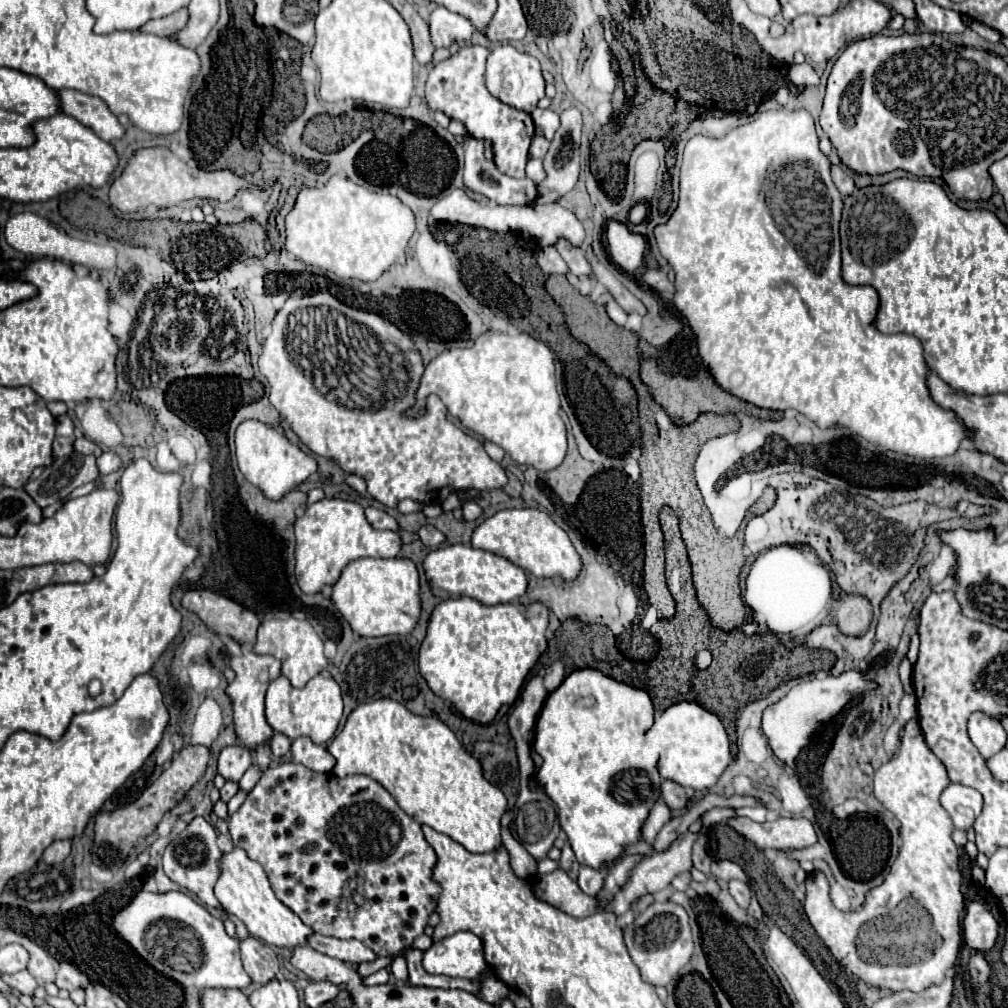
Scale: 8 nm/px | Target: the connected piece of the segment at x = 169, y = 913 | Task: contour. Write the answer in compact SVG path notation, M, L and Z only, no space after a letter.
M138 892L136 898L116 914L114 930L158 972L176 980L184 988L236 988L246 990L252 980L242 968L242 960L238 954L238 942L226 934L222 920L212 918L212 914L196 904L190 896L182 892L168 892L168 894L152 894L152 892Z

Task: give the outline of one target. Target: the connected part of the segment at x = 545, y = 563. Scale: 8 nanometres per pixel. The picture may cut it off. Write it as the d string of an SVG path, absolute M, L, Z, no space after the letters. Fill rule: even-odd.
M514 508L494 514L474 530L472 546L508 558L510 562L538 578L560 576L566 582L574 582L582 570L580 554L572 546L568 534L550 518L550 514L536 508Z

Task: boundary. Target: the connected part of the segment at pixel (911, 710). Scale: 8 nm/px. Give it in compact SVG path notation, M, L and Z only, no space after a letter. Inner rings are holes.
M906 694L904 698L902 698L902 702L900 702L900 716L904 718L904 720L910 720L910 718L914 718L918 714L918 710L916 710L916 698L914 698L914 694Z

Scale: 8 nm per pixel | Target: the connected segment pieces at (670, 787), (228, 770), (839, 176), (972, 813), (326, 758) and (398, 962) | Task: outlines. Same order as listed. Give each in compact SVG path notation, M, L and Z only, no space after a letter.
M664 780L662 784L662 800L666 802L666 806L670 810L684 810L688 806L688 796L686 796L686 790L672 782L672 780Z
M226 746L218 758L218 772L232 782L238 782L242 774L250 768L252 756L242 746Z
M832 166L832 180L834 180L834 184L836 184L836 188L840 190L842 196L850 196L850 194L856 192L854 180L840 166Z
M950 782L940 796L940 804L950 814L954 828L966 832L982 812L982 794L974 788Z
M296 738L292 742L292 762L304 764L314 772L332 772L334 756L328 752L326 744L314 744L310 738Z
M400 954L394 958L394 962L392 962L390 970L392 970L392 974L394 974L398 980L402 980L402 982L406 982L406 980L408 980L408 972L406 972L406 960L404 960Z

